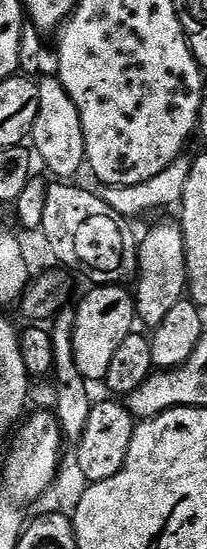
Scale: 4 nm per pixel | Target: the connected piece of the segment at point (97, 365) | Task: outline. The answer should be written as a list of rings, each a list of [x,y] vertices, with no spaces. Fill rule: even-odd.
[[[117,284],[95,286],[90,290],[92,292],[80,302],[79,308],[74,309],[73,354],[77,370],[81,370],[89,382],[103,382],[109,374],[109,362],[117,346],[121,346],[136,327],[135,298],[126,287]]]

